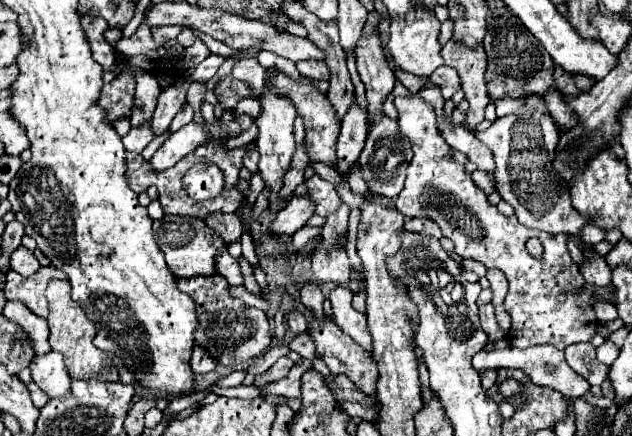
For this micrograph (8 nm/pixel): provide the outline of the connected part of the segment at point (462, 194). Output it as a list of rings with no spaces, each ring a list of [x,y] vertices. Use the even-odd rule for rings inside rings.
[[[419,95],[395,97],[397,127],[405,133],[413,145],[413,159],[407,169],[405,189],[395,199],[395,207],[405,217],[431,217],[443,231],[443,237],[451,239],[459,257],[471,257],[485,267],[497,267],[509,281],[509,293],[503,307],[511,315],[513,327],[507,335],[513,347],[555,345],[565,349],[571,343],[591,341],[597,333],[597,317],[591,309],[591,295],[615,293],[613,287],[597,289],[589,285],[577,265],[573,265],[567,251],[565,233],[543,233],[529,229],[517,221],[517,217],[505,217],[487,203],[487,195],[465,173],[463,165],[457,165],[449,157],[449,145],[437,133],[437,115],[433,107]],[[529,237],[539,237],[545,253],[535,259],[529,255],[525,243]]]

